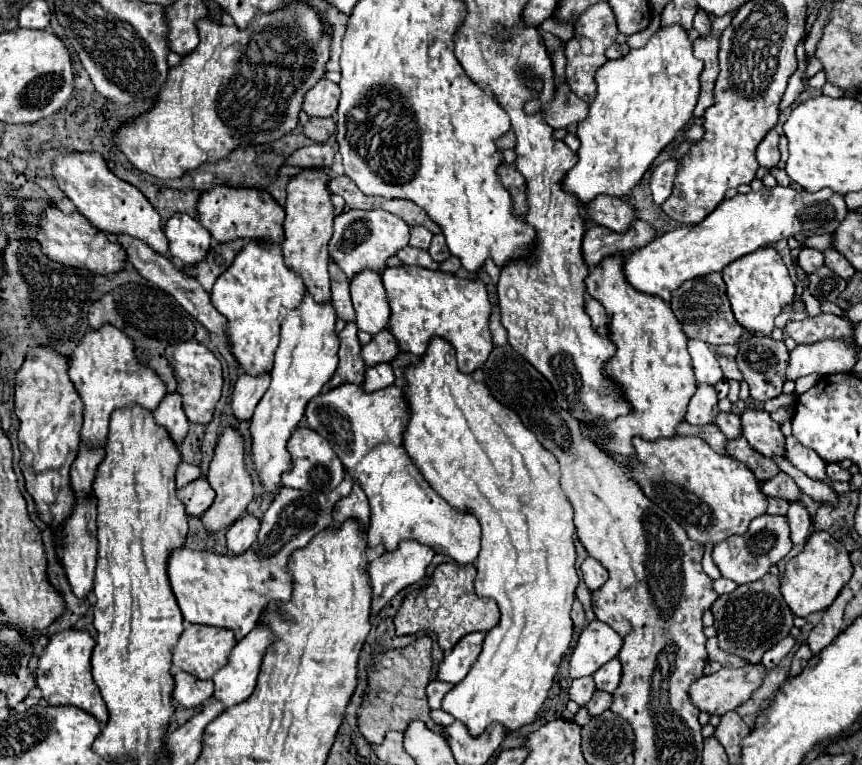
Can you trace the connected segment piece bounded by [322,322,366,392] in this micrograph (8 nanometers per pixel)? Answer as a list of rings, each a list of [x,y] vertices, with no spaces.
[[[348,322],[346,328],[340,332],[340,352],[338,352],[340,364],[338,364],[338,370],[326,382],[322,392],[328,392],[328,390],[332,390],[344,382],[362,384],[366,364],[360,358],[360,350],[362,350],[362,346],[358,340],[358,326],[356,326],[356,322]]]

